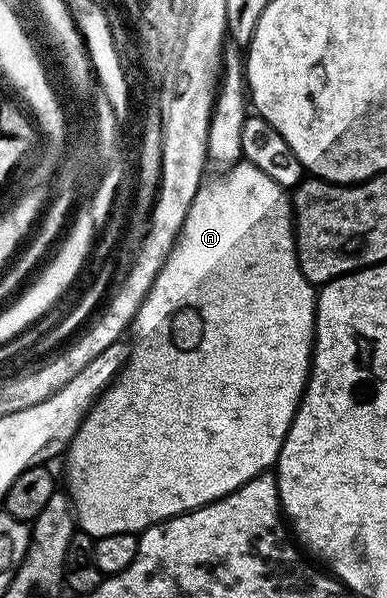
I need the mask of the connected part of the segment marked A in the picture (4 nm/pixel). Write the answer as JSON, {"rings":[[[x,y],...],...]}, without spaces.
{"rings":[[[244,160],[218,174],[221,175],[214,182],[206,181],[199,188],[187,212],[187,220],[181,225],[177,243],[169,253],[159,276],[155,276],[155,284],[151,284],[151,292],[147,292],[139,308],[137,319],[131,327],[131,349],[125,366],[117,375],[116,382],[112,382],[89,409],[88,416],[83,420],[67,451],[67,493],[73,500],[80,533],[90,534],[94,540],[116,534],[137,534],[149,526],[186,514],[188,510],[197,510],[200,506],[211,504],[235,492],[256,474],[266,473],[276,463],[277,453],[283,448],[283,440],[291,428],[301,396],[305,393],[313,356],[317,294],[314,283],[306,280],[297,263],[297,239],[290,195],[286,187],[275,184],[271,176],[259,172],[255,164]]]}

